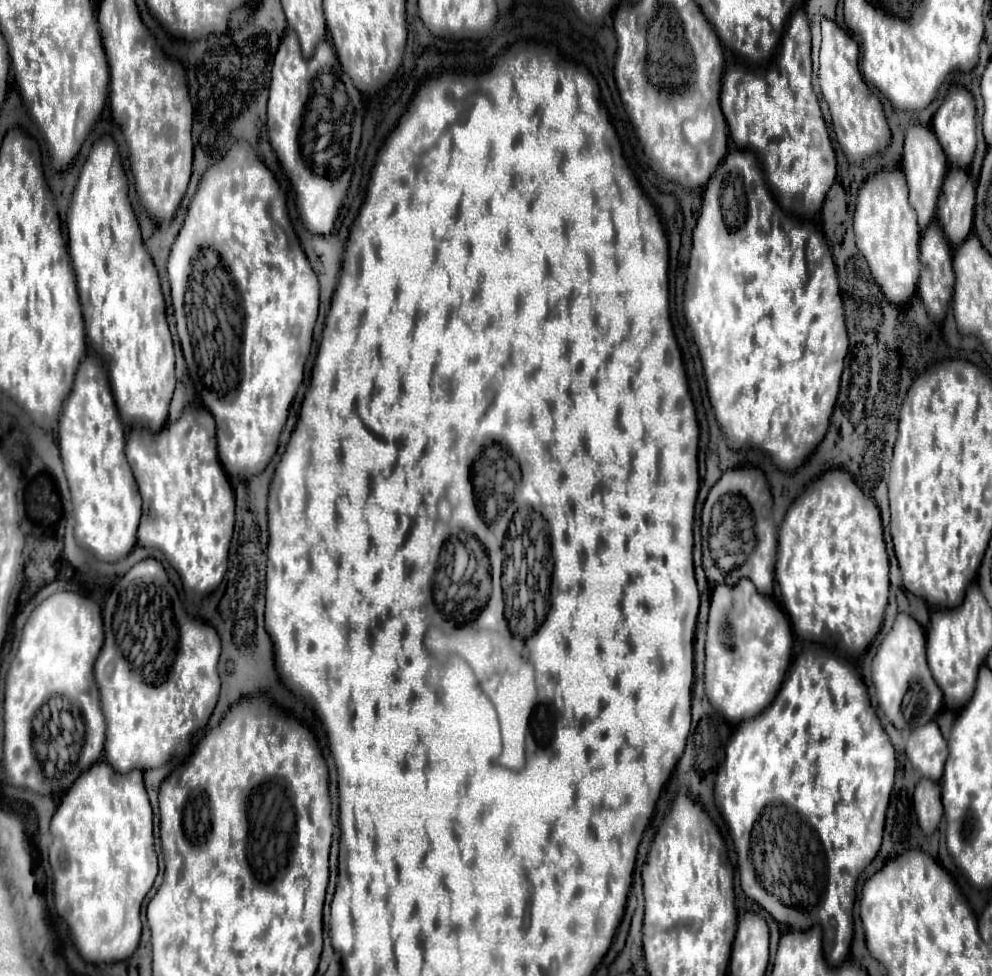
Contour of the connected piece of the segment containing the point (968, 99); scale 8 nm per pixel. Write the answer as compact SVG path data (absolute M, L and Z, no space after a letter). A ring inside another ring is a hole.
M955 86L939 106L931 128L947 156L949 166L967 168L975 154L975 102L973 96Z

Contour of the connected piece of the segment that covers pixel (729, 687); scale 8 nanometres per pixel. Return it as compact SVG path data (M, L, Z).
M741 578L725 594L733 596L731 608L723 612L711 608L713 612L709 614L705 694L711 706L723 714L727 722L743 722L765 710L777 696L791 663L792 631L779 606L771 598L757 594L747 578Z

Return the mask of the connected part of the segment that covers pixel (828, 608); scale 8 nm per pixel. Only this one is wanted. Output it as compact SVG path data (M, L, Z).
M825 472L789 506L779 528L775 580L779 584L787 616L795 626L793 632L799 638L821 634L821 628L827 628L829 632L839 634L843 644L855 654L863 654L879 634L889 596L889 560L885 552L881 516L877 504L861 492L847 472Z

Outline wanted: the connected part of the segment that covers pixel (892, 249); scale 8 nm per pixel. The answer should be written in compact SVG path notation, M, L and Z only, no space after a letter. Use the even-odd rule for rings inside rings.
M883 170L871 176L859 190L857 208L853 216L855 244L869 264L875 282L881 286L885 298L893 306L901 306L915 296L921 260L919 260L919 226L917 214L907 202L905 174L901 170Z

